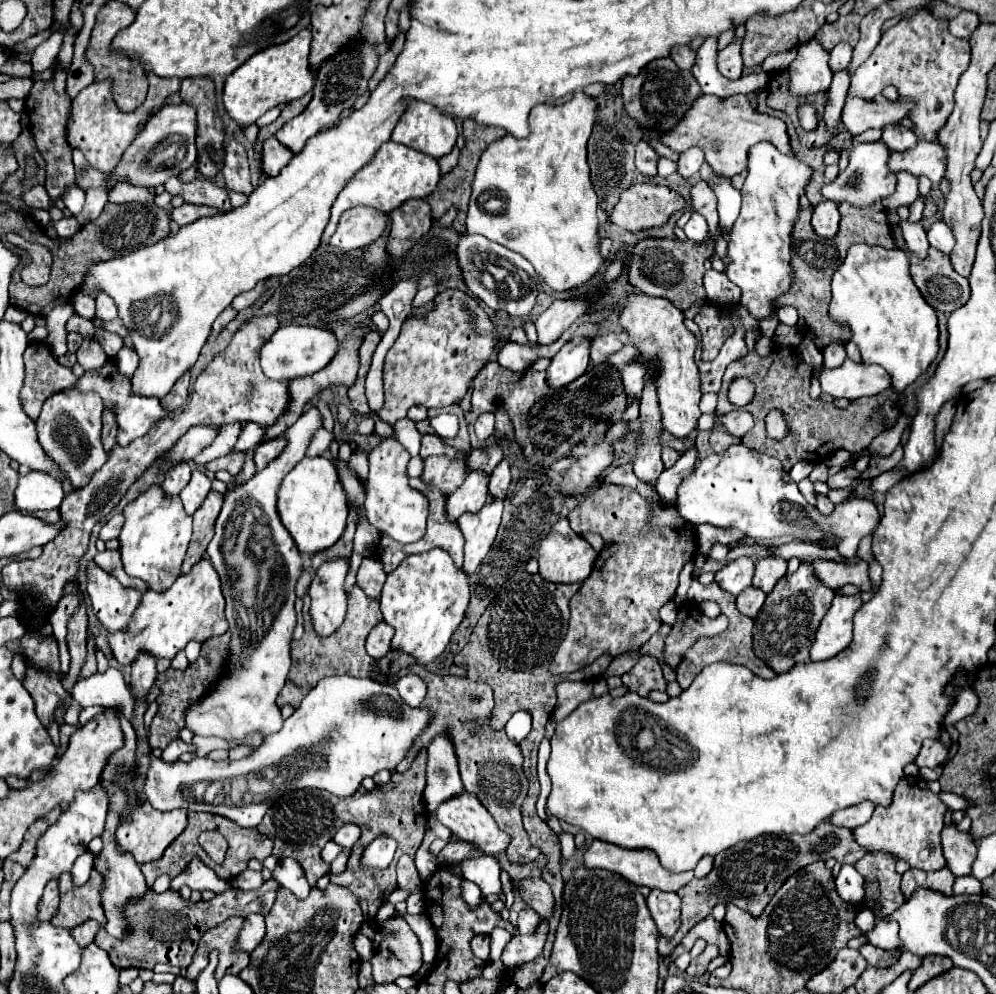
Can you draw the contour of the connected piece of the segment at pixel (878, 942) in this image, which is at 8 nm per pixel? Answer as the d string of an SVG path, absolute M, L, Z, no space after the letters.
M876 919L874 931L870 931L866 937L868 937L868 941L872 945L882 947L882 949L894 949L894 947L900 945L900 937L898 937L898 931L896 931L896 923L886 921L886 919Z

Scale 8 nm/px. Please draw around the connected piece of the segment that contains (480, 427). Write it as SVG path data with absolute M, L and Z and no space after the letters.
M484 413L476 419L474 423L474 431L476 431L476 437L480 441L486 441L492 433L494 433L494 415L492 413Z

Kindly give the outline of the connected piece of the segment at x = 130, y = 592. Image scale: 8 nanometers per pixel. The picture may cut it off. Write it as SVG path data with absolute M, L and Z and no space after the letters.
M90 563L86 569L88 583L86 591L92 603L92 609L104 629L118 631L128 623L136 603L140 603L140 591L122 587L112 575L102 571L96 563Z

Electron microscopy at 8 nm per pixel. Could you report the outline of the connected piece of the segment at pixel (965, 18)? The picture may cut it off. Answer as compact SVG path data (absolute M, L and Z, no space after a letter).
M960 11L950 21L950 33L956 37L970 37L978 25L980 25L980 19L974 11Z

